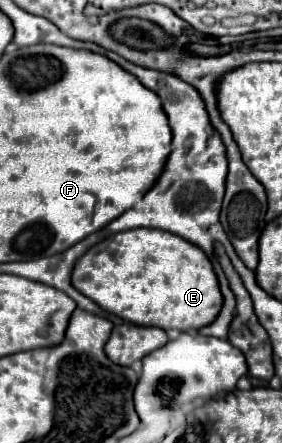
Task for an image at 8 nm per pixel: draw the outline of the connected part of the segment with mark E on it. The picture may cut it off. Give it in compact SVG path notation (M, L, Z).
M161 229L121 231L93 245L71 271L71 285L103 311L135 325L197 331L221 311L219 283L207 255Z

